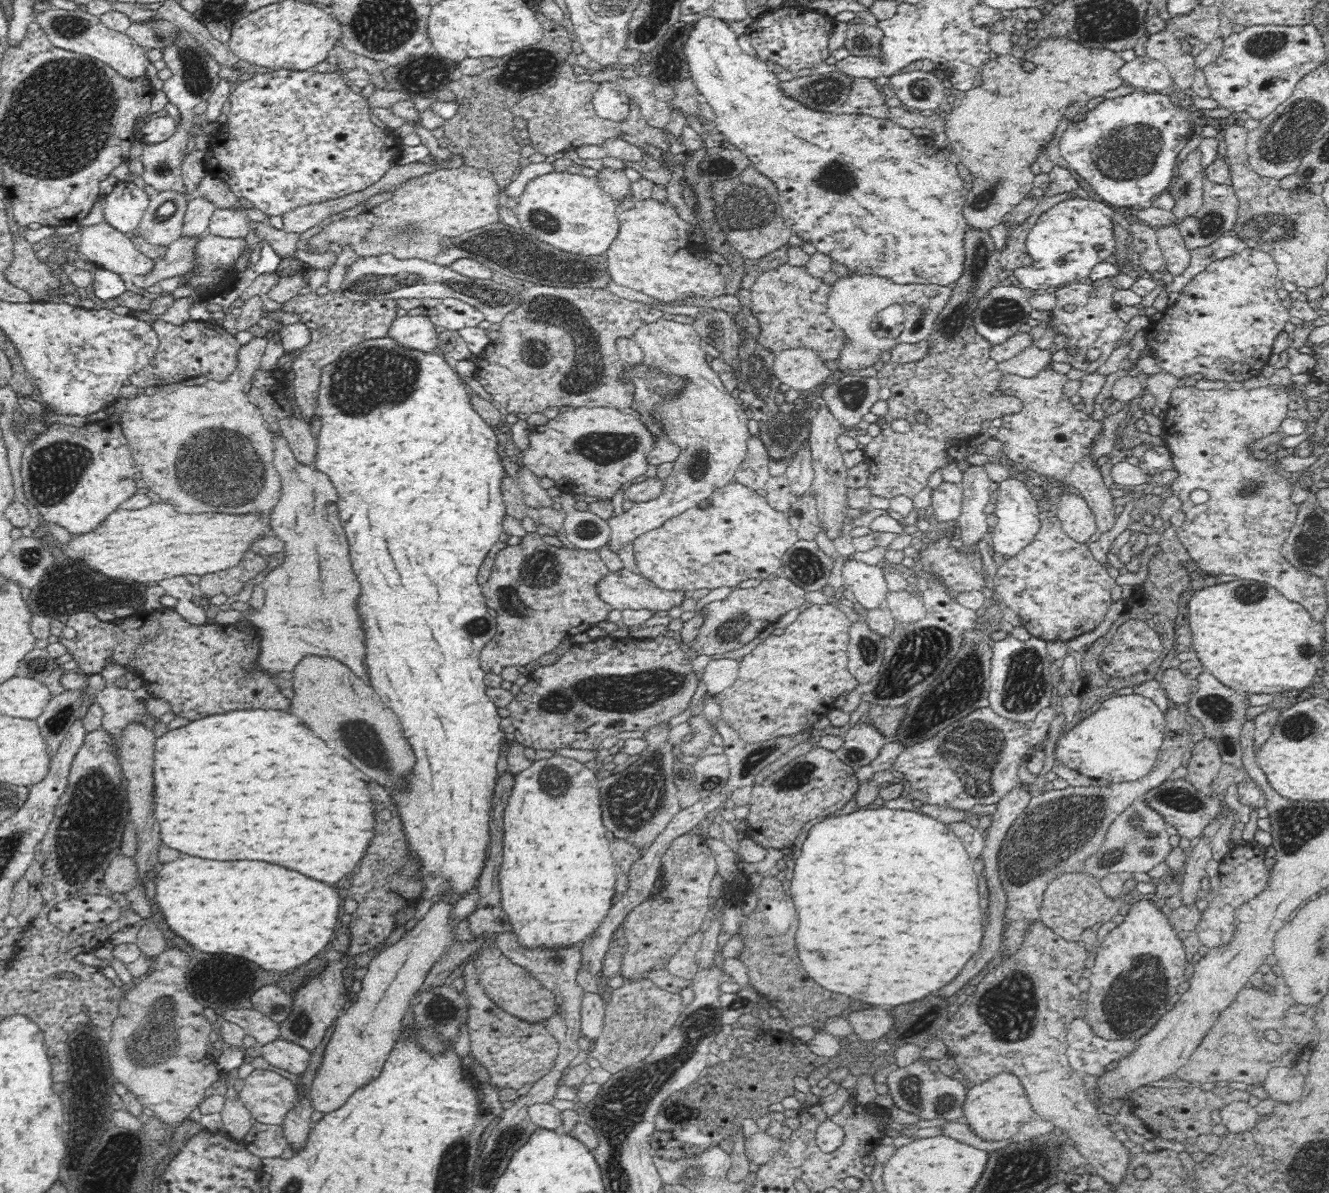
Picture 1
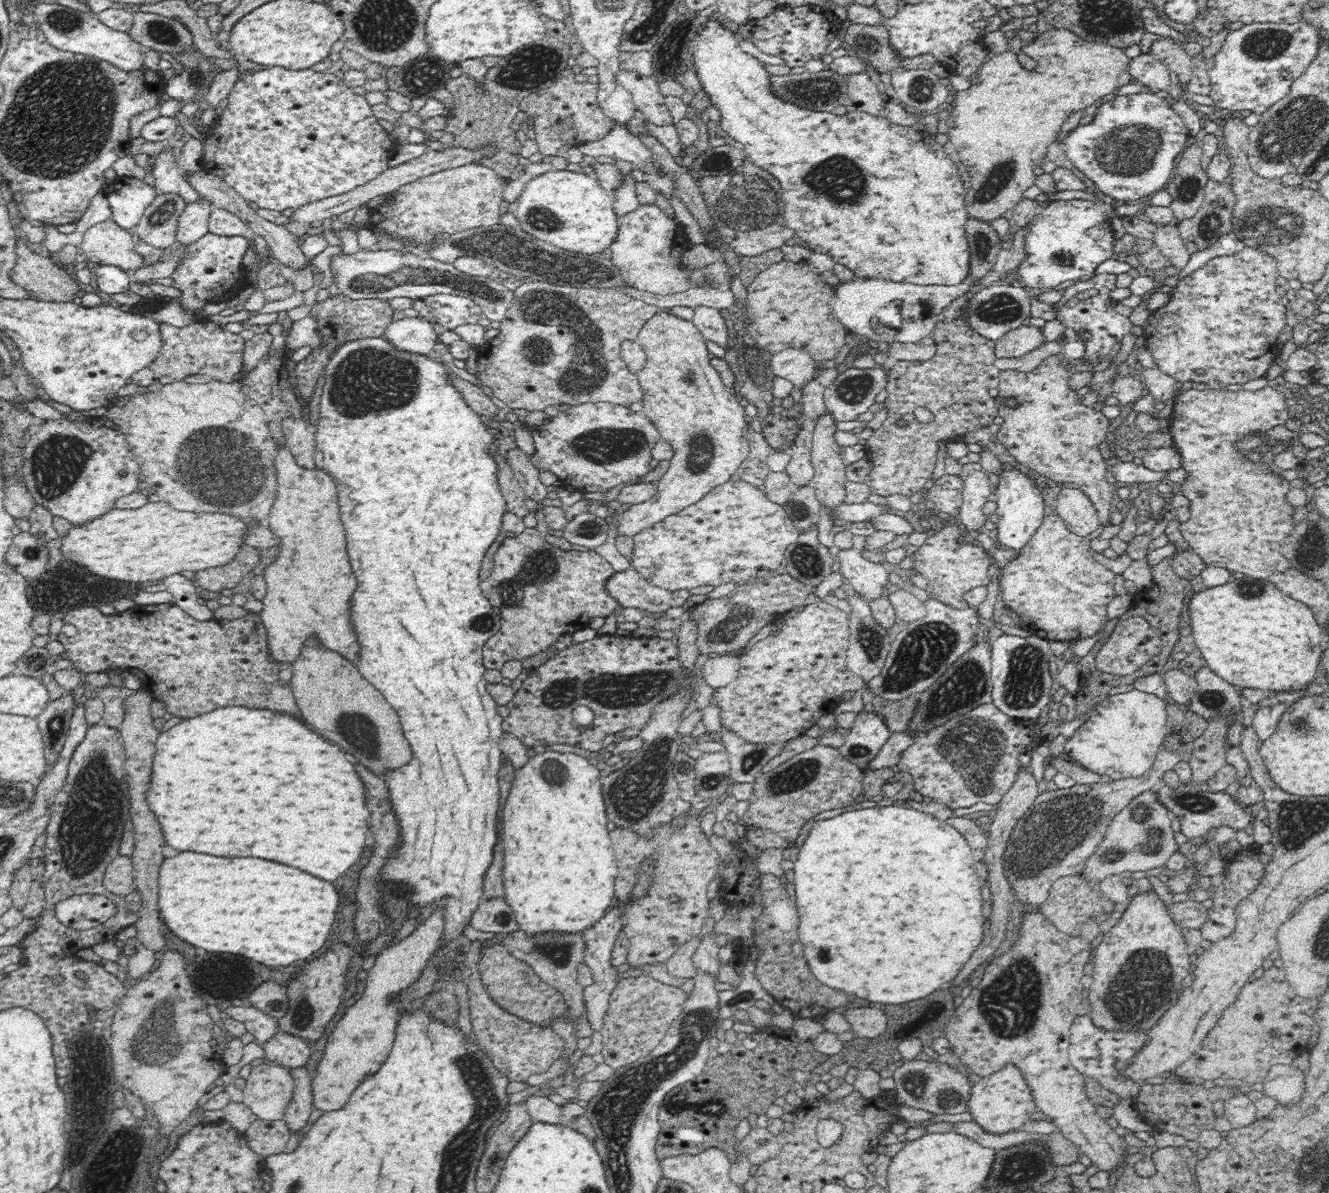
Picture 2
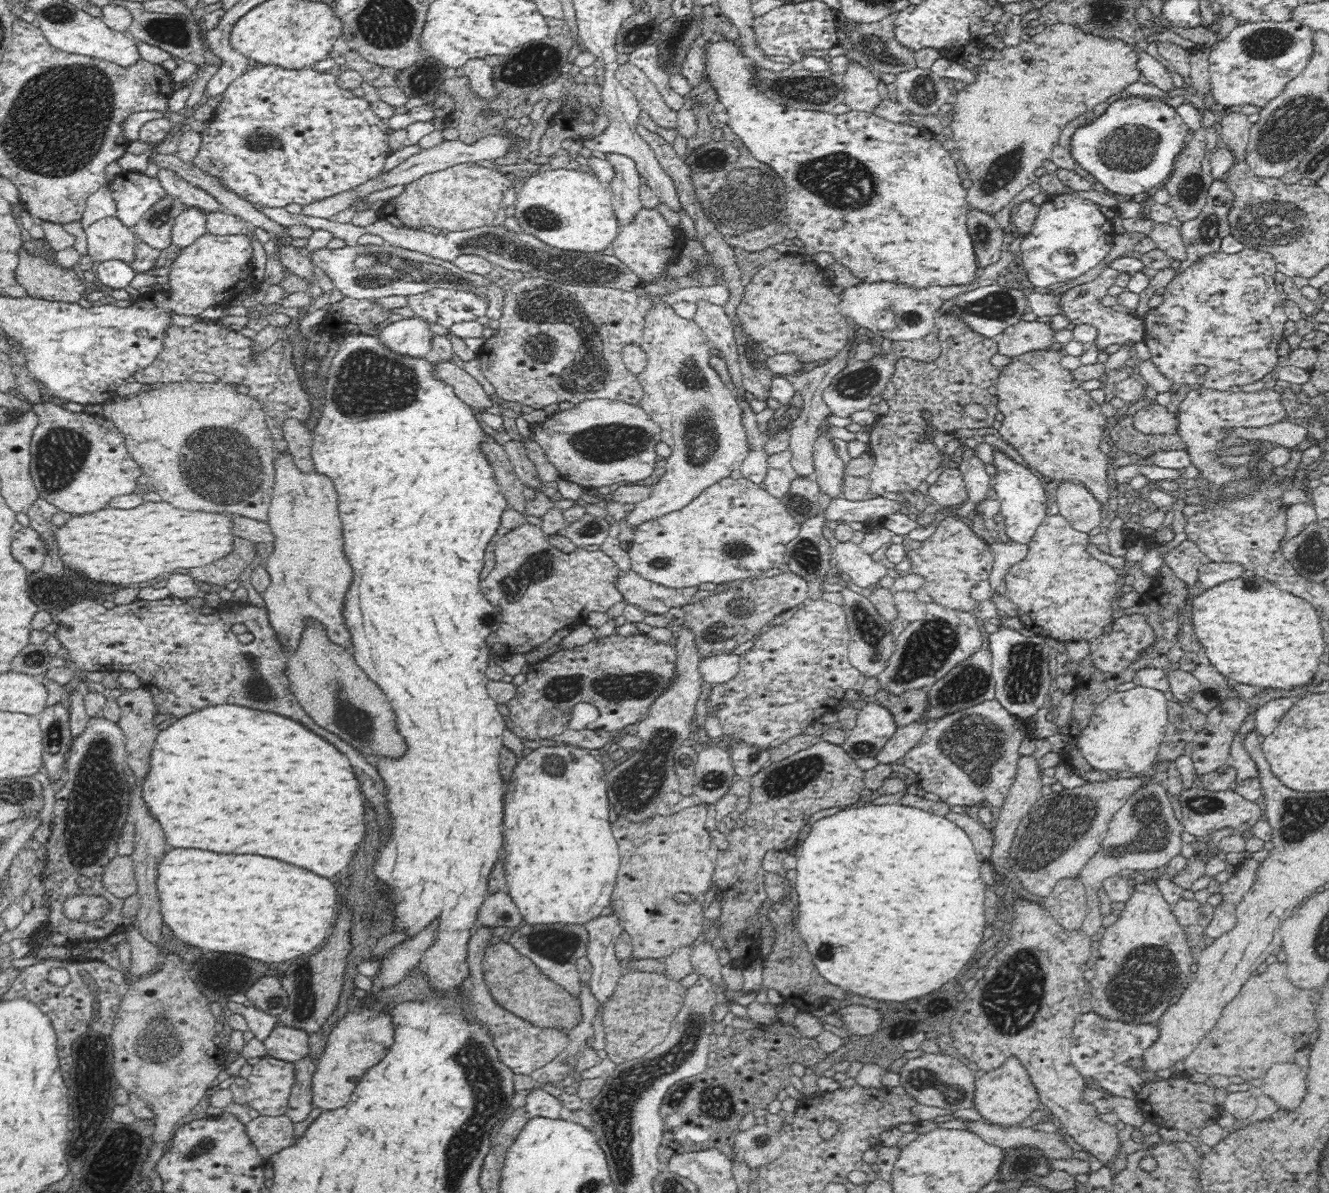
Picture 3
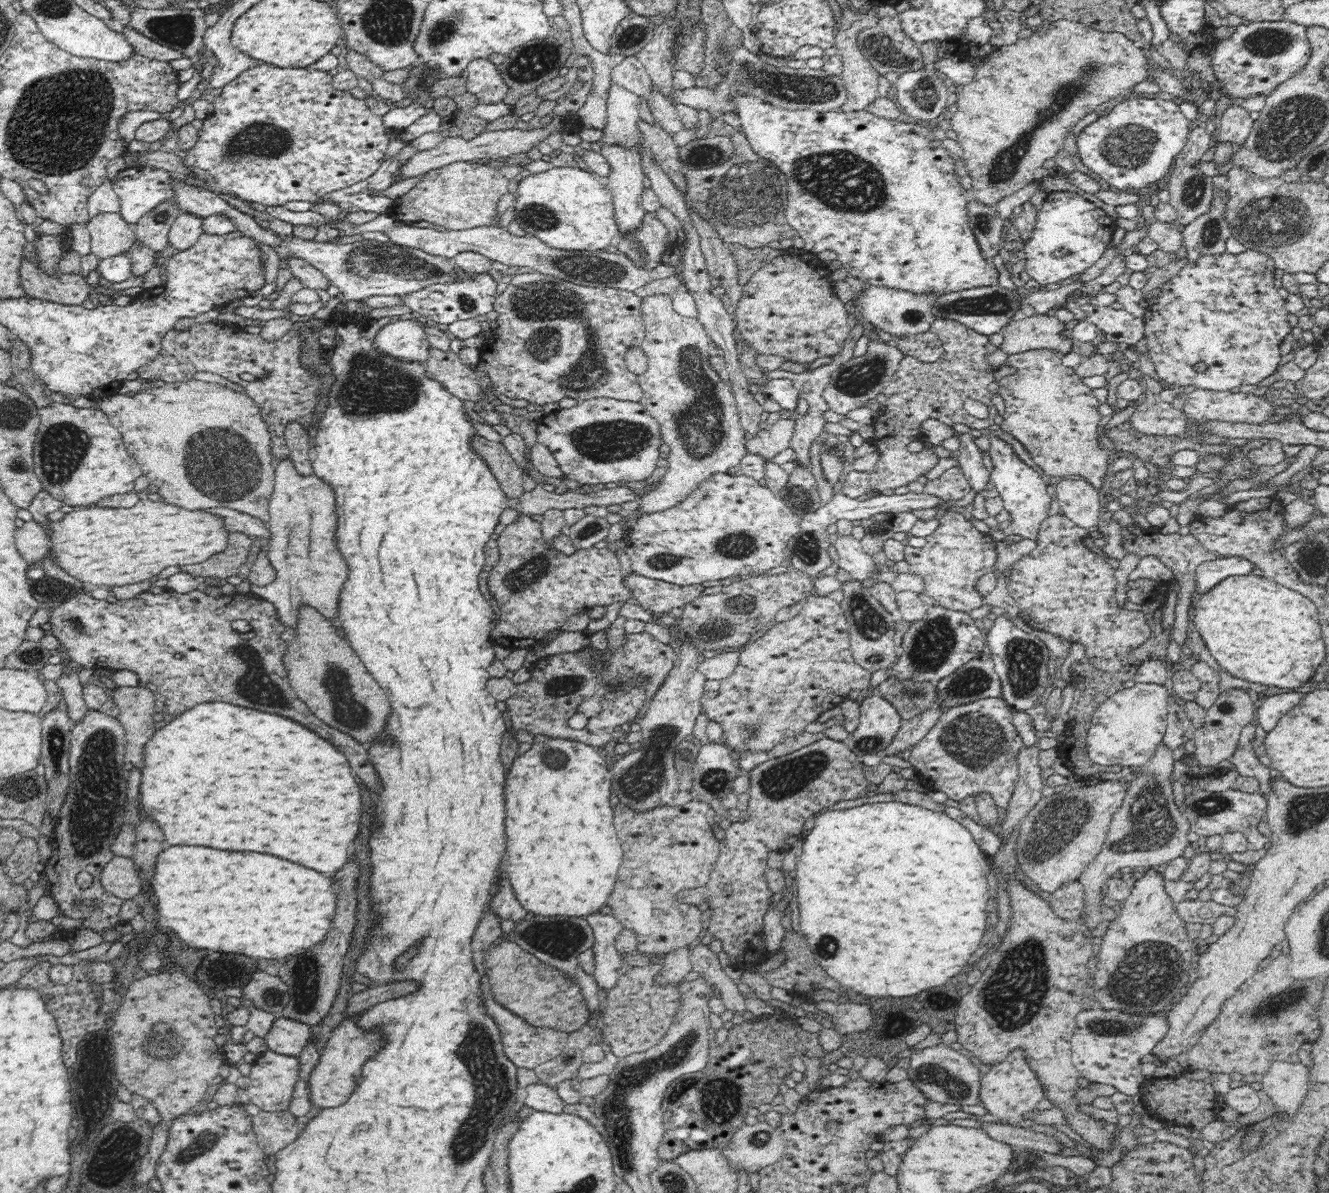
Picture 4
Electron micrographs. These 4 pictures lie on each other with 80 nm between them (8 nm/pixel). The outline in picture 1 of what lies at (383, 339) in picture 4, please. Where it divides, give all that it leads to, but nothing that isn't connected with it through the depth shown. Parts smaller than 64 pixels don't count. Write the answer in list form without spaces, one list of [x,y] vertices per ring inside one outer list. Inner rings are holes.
[[[403,312],[390,325],[388,337],[404,347],[426,353],[434,352],[439,344],[436,326],[427,316]]]

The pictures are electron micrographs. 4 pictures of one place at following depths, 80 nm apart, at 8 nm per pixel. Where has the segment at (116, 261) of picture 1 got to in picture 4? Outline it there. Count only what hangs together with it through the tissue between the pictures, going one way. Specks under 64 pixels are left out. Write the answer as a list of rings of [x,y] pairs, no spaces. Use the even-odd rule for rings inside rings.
[[[120,213],[97,214],[87,222],[91,252],[99,260],[122,253],[129,254],[137,240],[133,228]]]

